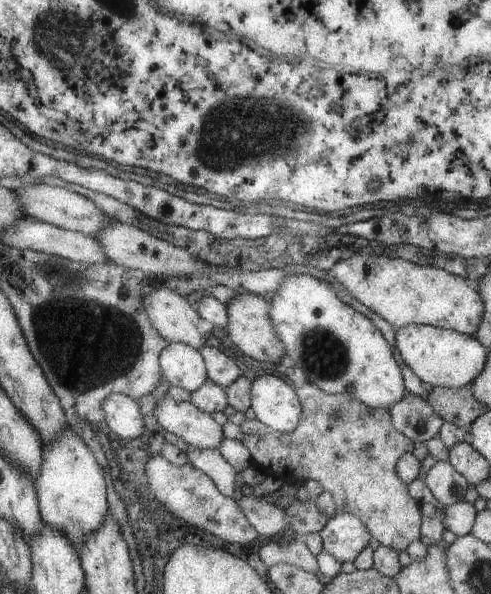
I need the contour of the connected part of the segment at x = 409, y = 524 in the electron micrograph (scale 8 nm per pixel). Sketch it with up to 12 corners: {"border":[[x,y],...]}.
{"border":[[312,383],[293,431],[239,425],[253,465],[317,482],[379,545],[420,538],[387,409]]}

